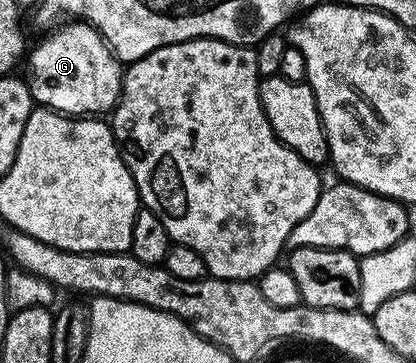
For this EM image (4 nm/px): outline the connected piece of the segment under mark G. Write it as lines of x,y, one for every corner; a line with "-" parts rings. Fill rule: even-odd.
83,22
64,23
56,26
61,26
61,28
53,27
51,29
53,32
32,52
30,87
32,89
33,101
37,105
53,108
55,112
66,116
92,118
97,114
111,113
120,100
120,87
124,81
121,61
116,59
111,48
108,47
108,41
91,24

